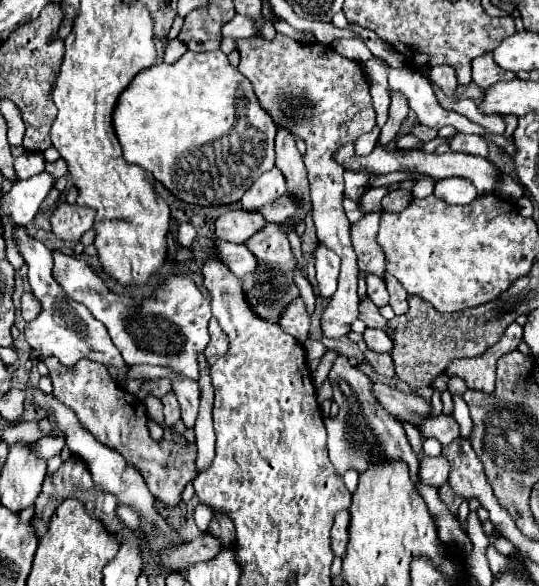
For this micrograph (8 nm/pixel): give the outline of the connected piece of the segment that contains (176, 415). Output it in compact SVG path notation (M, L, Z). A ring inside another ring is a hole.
M167 393L161 401L163 401L163 405L165 405L165 409L163 409L163 413L165 413L165 423L167 423L169 427L173 427L173 425L181 419L181 407L179 407L179 403L177 403L177 397L175 397L173 393Z

